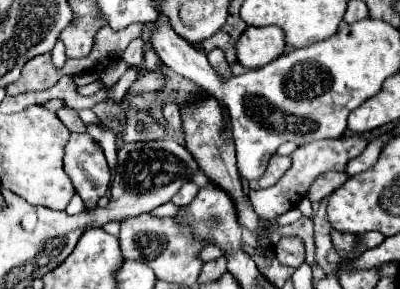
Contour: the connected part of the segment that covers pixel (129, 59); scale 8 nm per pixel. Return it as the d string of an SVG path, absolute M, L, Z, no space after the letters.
M141 37L133 39L131 45L123 51L123 61L127 65L139 65L143 61L143 47L145 47L145 43L143 43Z

